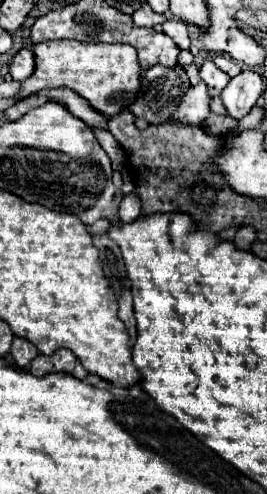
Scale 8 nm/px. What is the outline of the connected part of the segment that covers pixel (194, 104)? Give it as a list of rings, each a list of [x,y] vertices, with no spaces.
[[[202,81],[196,87],[190,87],[188,93],[184,95],[184,101],[180,103],[180,109],[176,109],[176,123],[194,123],[202,125],[202,121],[210,115],[210,95],[208,95],[208,85]]]

